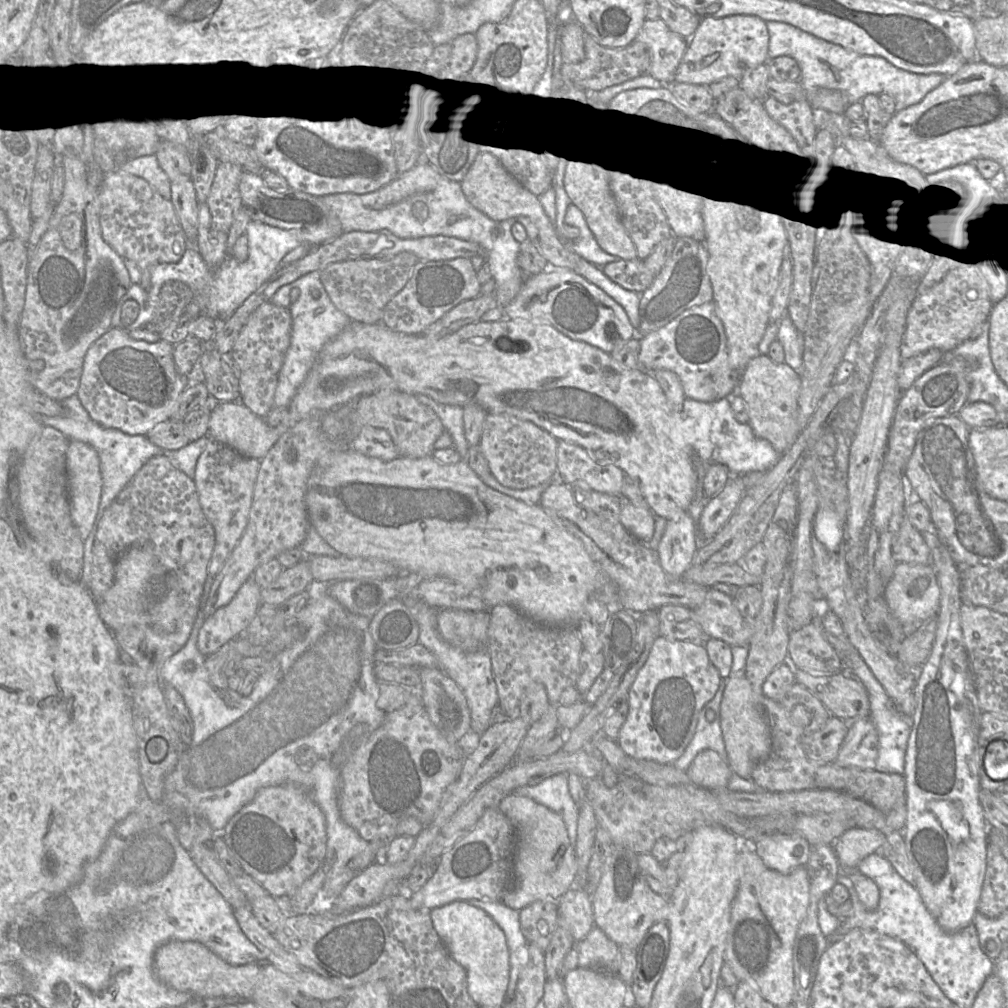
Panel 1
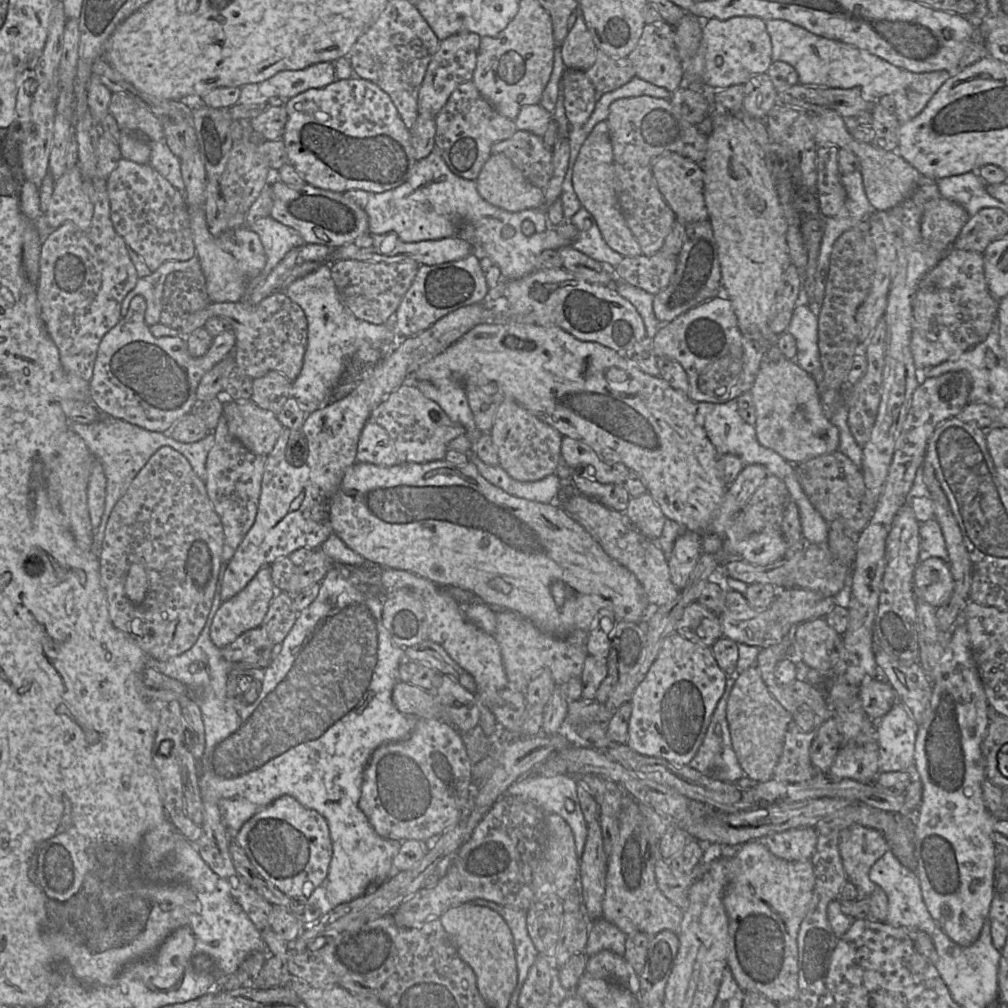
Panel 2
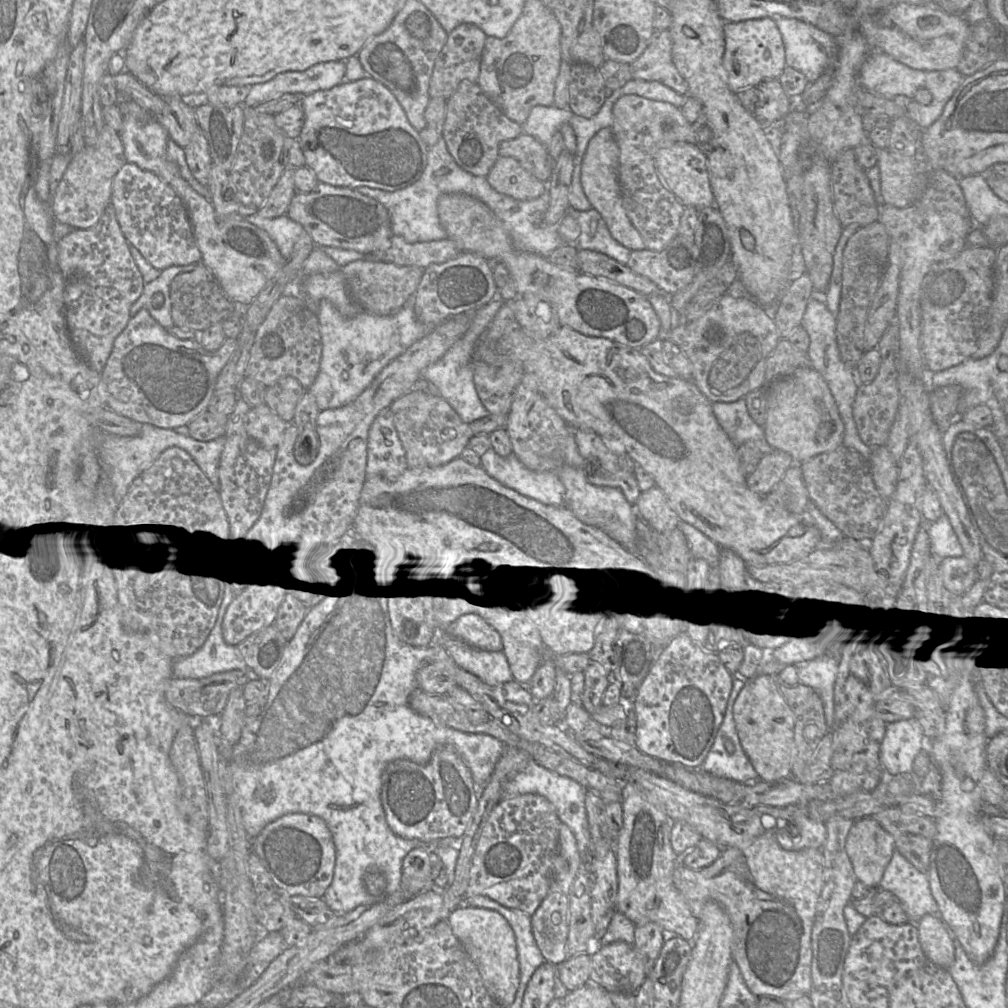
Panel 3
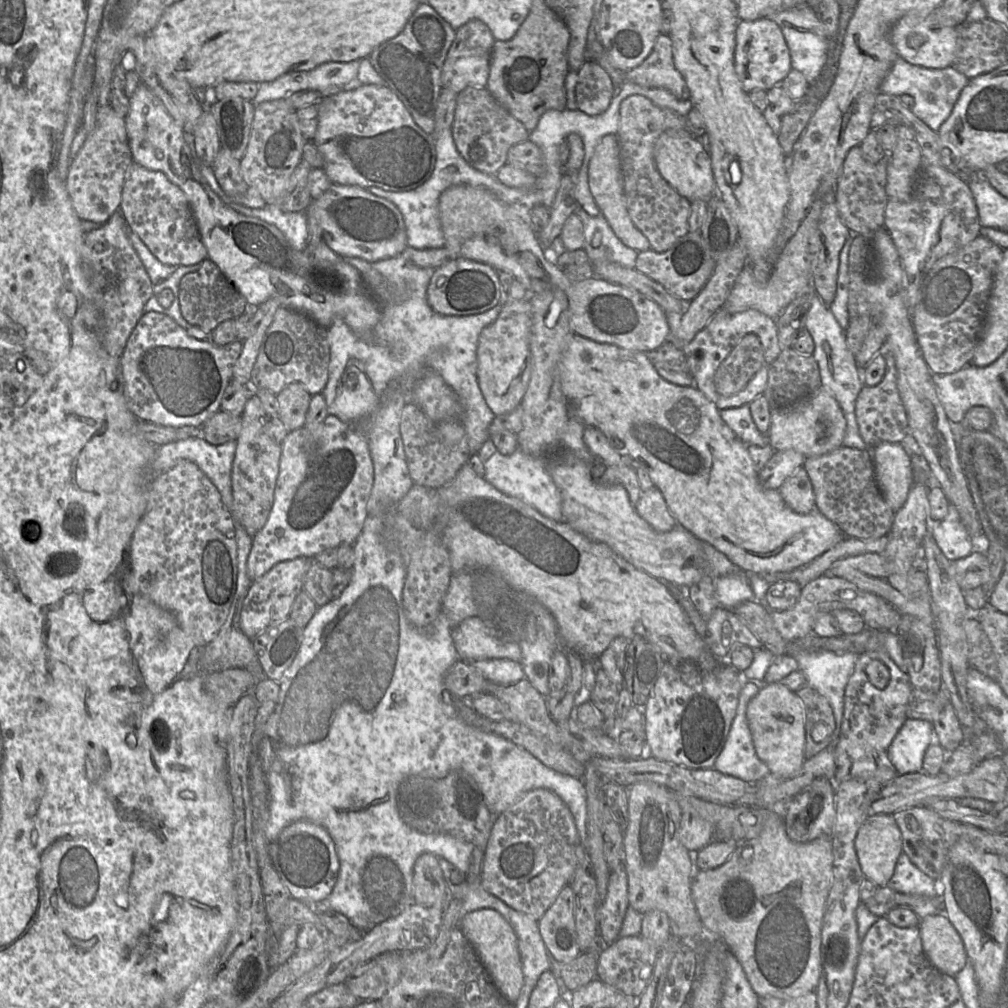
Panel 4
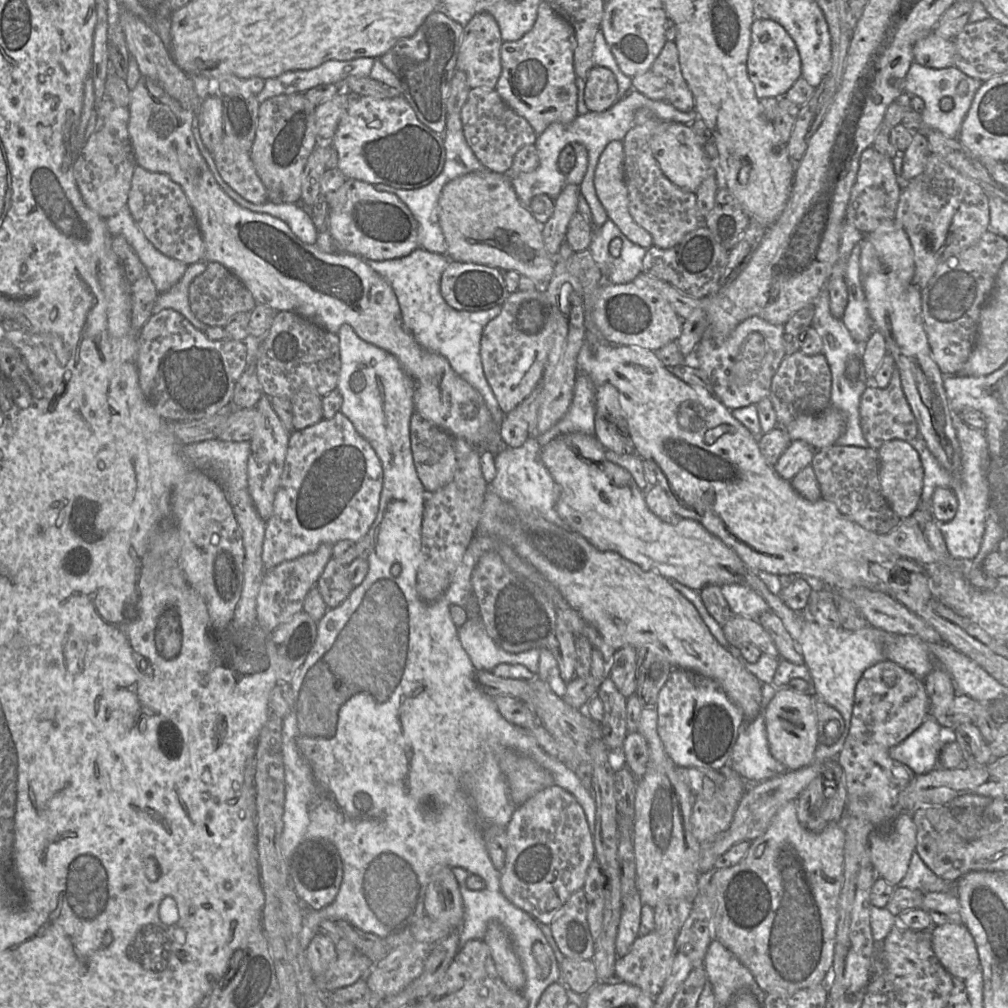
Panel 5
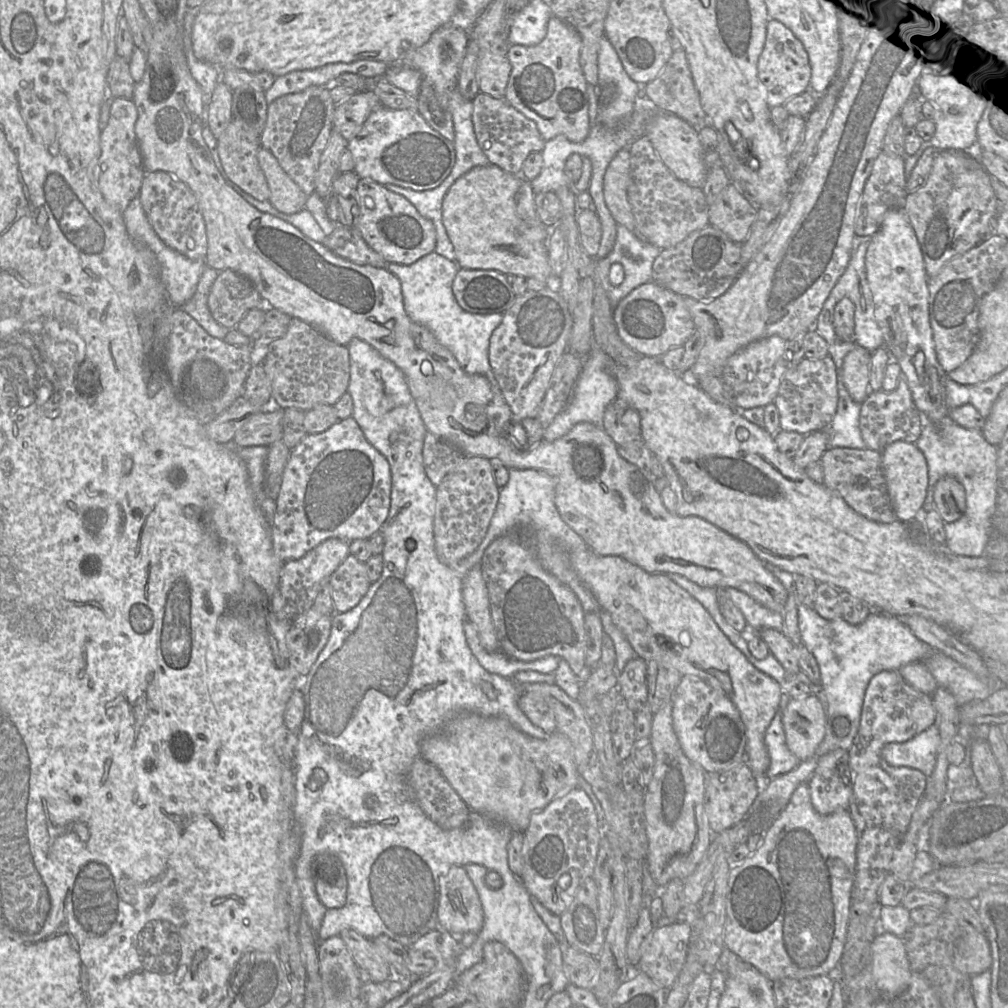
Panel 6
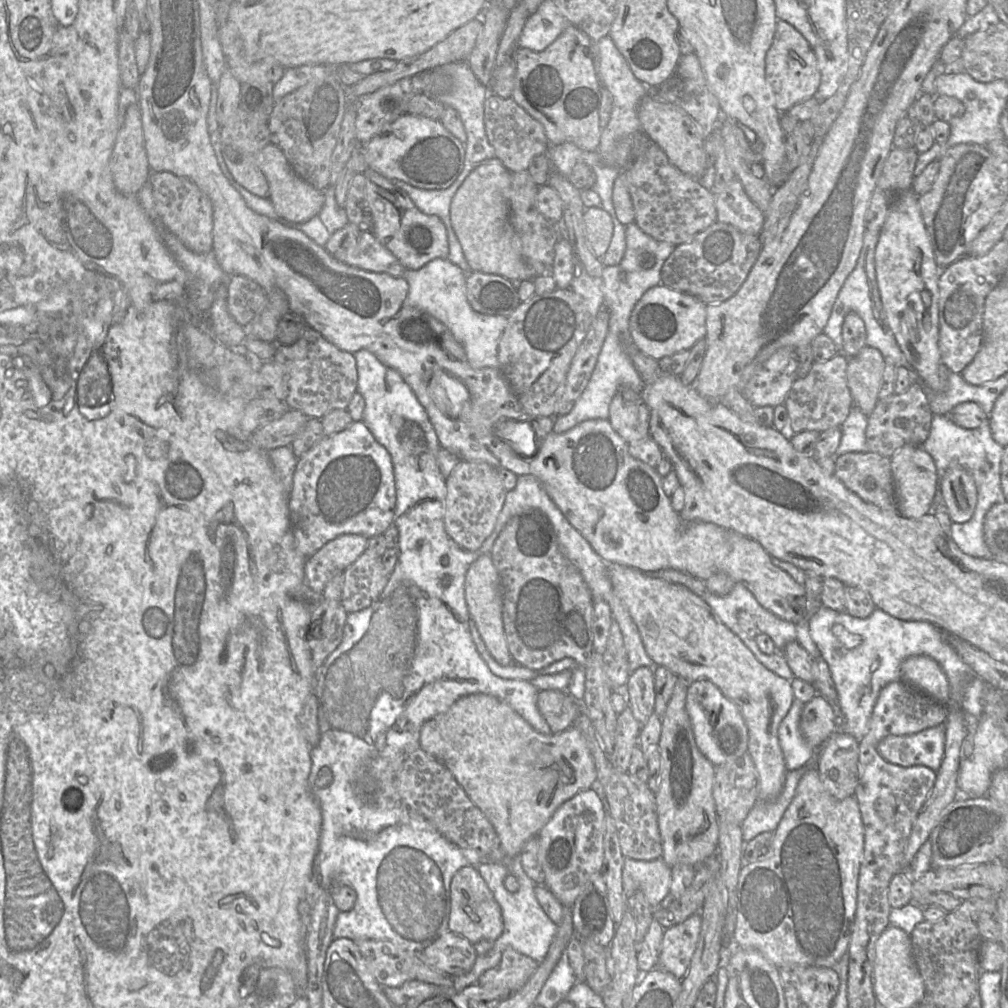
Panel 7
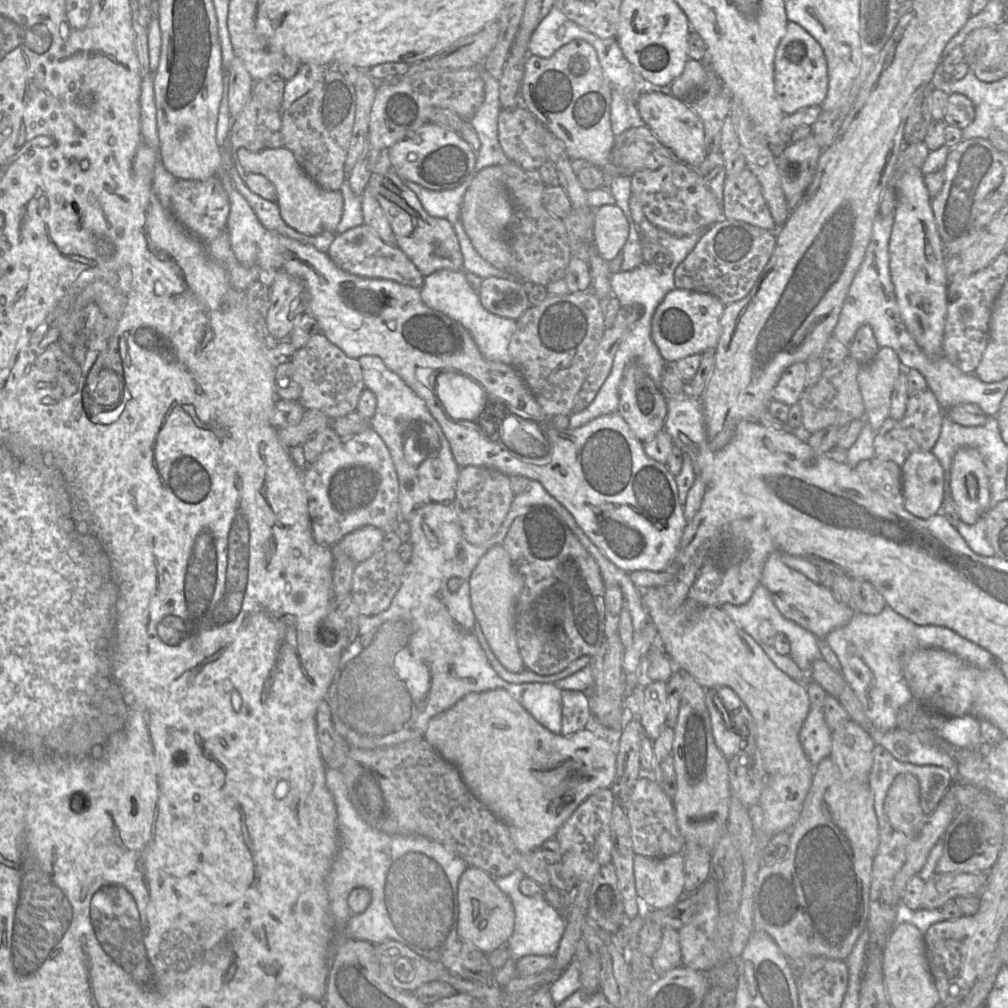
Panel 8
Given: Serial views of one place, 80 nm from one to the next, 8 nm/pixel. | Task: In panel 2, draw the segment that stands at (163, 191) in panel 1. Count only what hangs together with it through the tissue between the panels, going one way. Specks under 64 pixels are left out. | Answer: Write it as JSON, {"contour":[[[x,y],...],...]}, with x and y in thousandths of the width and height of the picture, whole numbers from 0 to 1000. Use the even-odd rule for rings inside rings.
{"contour":[[[163,138],[158,141],[151,141],[149,145],[150,155],[147,164],[182,191],[183,181],[180,174],[180,158],[168,148]]]}

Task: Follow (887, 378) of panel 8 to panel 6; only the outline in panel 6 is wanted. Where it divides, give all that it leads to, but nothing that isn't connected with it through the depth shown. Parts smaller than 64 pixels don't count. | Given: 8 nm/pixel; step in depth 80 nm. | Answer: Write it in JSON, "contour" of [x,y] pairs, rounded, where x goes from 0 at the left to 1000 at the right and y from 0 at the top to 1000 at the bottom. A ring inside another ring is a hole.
{"contour":[[[850,343],[843,348],[836,360],[836,379],[844,395],[855,401],[863,387],[865,349]]]}

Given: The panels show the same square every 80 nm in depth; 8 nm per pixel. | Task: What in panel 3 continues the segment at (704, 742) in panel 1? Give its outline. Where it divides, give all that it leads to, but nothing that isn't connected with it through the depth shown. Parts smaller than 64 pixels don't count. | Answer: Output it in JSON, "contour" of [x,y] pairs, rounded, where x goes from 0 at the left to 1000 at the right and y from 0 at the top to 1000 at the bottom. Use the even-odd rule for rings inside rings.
{"contour":[[[734,668],[727,670],[726,685],[717,715],[693,763],[713,772],[739,778],[741,775],[755,773],[736,742],[727,712],[727,699],[741,674]]]}

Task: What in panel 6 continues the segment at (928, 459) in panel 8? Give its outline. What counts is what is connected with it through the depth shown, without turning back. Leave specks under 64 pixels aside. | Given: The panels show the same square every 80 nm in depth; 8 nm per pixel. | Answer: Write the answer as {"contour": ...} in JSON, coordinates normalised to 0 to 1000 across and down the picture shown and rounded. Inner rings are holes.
{"contour":[[[888,438],[875,448],[875,463],[886,505],[895,518],[908,518],[915,510],[921,484],[921,461],[906,439]]]}

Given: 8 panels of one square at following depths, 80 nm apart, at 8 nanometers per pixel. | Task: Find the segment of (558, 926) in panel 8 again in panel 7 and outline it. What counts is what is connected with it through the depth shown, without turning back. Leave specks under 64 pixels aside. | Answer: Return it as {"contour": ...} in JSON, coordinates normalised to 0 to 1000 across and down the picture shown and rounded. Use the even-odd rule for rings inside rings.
{"contour":[[[478,855],[472,861],[497,900],[500,922],[498,927],[489,935],[490,939],[483,946],[473,948],[471,956],[465,965],[449,968],[449,981],[451,983],[457,983],[467,977],[473,977],[473,972],[479,964],[495,956],[498,944],[502,940],[508,940],[514,945],[530,951],[535,956],[538,955],[544,946],[554,922],[554,918],[542,908],[535,897],[531,889],[531,875],[524,869],[512,870],[515,872],[518,881],[515,881],[511,886],[507,886],[500,877],[502,870],[505,868],[505,863],[500,856]]]}

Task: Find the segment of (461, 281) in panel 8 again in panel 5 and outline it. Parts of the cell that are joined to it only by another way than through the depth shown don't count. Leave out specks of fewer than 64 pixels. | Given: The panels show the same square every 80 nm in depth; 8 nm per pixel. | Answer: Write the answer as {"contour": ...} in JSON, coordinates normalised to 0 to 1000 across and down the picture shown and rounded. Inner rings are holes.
{"contour":[[[419,246],[399,256],[380,259],[362,258],[366,265],[389,285],[397,304],[400,321],[415,341],[422,347],[442,355],[451,370],[477,391],[489,418],[496,424],[501,412],[495,405],[480,373],[476,340],[481,323],[497,311],[497,304],[473,310],[452,308],[445,304],[437,290],[438,274],[445,259],[443,254]]]}

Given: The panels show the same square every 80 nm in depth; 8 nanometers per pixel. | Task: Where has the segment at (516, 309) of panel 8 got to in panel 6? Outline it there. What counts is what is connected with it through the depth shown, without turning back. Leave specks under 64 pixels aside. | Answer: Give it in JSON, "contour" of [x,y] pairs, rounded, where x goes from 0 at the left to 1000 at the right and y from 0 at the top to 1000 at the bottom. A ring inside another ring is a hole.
{"contour":[[[456,266],[448,289],[456,305],[470,312],[501,311],[513,295],[503,274],[492,268]]]}

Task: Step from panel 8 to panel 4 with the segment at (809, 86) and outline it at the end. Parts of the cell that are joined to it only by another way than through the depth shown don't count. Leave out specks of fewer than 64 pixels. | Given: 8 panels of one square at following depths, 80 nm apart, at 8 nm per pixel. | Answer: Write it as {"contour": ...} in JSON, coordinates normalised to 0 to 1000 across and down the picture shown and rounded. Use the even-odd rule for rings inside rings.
{"contour":[[[766,18],[734,20],[729,34],[728,67],[737,88],[741,92],[749,88],[762,90],[768,85],[776,83],[779,76],[786,69],[785,55],[774,26]]]}

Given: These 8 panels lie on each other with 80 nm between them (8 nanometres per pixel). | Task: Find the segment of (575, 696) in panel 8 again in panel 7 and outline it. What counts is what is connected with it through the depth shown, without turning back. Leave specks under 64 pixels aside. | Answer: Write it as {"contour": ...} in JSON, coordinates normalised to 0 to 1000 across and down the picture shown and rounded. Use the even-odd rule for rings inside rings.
{"contour":[[[554,685],[536,686],[533,700],[549,728],[567,721],[576,708],[575,695]]]}

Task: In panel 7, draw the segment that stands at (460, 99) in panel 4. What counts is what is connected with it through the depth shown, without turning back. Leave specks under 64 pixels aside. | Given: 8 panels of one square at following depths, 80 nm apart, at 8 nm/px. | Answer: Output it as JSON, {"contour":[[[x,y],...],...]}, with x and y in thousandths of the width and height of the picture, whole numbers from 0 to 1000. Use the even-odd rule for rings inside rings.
{"contour":[[[485,93],[480,101],[480,124],[492,157],[506,171],[523,170],[526,161],[531,156],[542,153],[547,144],[537,121],[529,117],[508,97],[496,97]]]}

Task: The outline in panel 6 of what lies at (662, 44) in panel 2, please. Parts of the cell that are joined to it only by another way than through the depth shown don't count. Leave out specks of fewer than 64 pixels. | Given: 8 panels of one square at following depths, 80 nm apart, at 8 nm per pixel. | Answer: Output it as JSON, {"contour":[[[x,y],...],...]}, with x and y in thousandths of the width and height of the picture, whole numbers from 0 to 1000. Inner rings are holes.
{"contour":[[[678,49],[670,50],[655,73],[637,84],[637,88],[638,95],[647,100],[653,108],[676,116],[691,129],[703,124]]]}

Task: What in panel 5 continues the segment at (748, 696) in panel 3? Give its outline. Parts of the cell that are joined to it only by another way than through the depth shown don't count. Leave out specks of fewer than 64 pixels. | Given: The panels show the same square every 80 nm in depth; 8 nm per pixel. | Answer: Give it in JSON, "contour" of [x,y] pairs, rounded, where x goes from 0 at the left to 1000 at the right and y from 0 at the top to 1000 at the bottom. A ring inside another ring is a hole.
{"contour":[[[774,681],[763,697],[756,702],[755,709],[759,715],[764,747],[778,759],[780,765],[790,765],[806,757],[812,737],[811,711],[806,690],[785,686],[781,681]]]}

